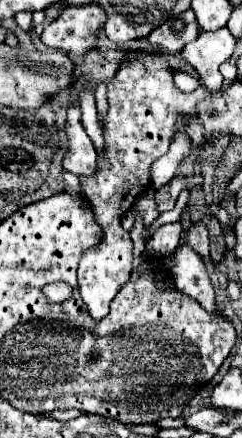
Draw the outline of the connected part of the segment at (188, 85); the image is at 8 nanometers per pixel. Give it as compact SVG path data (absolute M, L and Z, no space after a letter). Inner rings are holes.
M173 73L173 81L185 93L191 93L191 91L195 91L199 87L199 79L195 79L189 73Z

